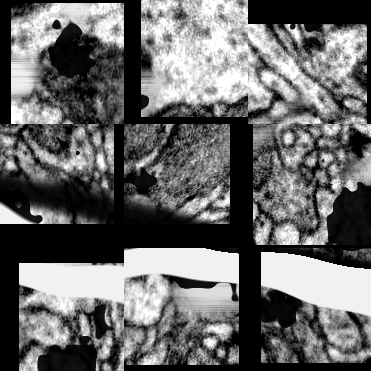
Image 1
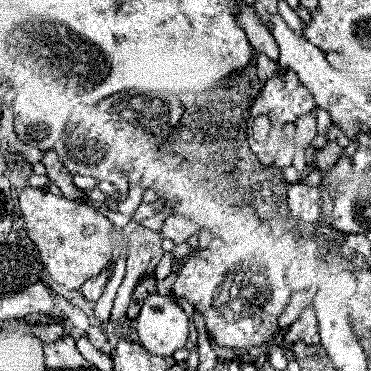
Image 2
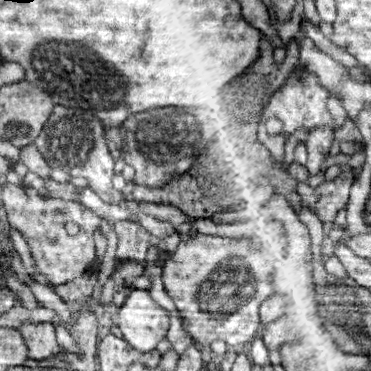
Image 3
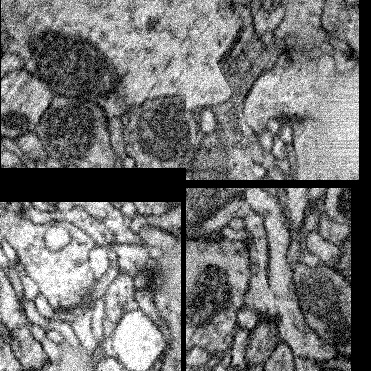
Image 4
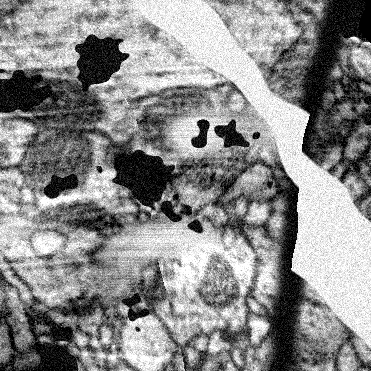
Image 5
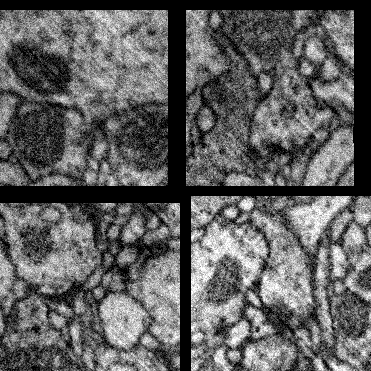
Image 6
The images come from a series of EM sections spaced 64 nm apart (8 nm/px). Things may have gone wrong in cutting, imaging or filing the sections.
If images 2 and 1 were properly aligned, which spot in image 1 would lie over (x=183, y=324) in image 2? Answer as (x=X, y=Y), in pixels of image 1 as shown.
(x=158, y=286)

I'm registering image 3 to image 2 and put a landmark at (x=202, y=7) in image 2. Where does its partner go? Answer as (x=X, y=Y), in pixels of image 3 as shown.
(x=217, y=11)

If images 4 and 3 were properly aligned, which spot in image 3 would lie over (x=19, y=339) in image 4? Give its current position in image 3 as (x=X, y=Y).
(x=22, y=315)

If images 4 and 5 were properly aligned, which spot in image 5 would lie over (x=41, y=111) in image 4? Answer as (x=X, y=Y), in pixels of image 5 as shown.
(x=29, y=146)

